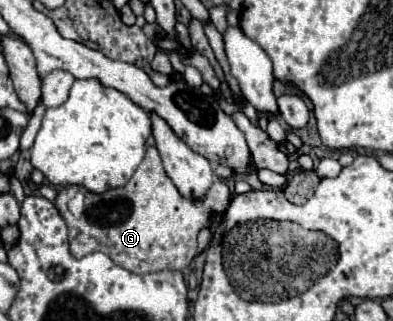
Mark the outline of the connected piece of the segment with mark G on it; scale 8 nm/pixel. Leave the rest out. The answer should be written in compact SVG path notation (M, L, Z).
M153 146L147 148L141 166L135 170L133 178L123 188L113 188L113 190L107 190L103 194L91 192L89 210L83 214L83 218L75 218L67 210L67 202L73 198L75 192L77 192L77 186L65 186L57 194L57 200L55 200L55 206L61 212L61 216L65 218L67 228L69 228L71 254L75 258L83 258L91 252L103 252L117 266L121 266L125 270L131 270L131 272L137 272L137 274L147 274L147 272L157 272L157 270L185 270L197 254L197 234L199 234L199 230L203 226L209 226L209 212L211 210L225 212L225 208L229 206L229 188L223 180L213 182L213 186L209 188L209 194L203 202L183 198L179 194L179 190L175 188L175 184L171 182L171 178L165 174L163 164L161 164L161 156Z

